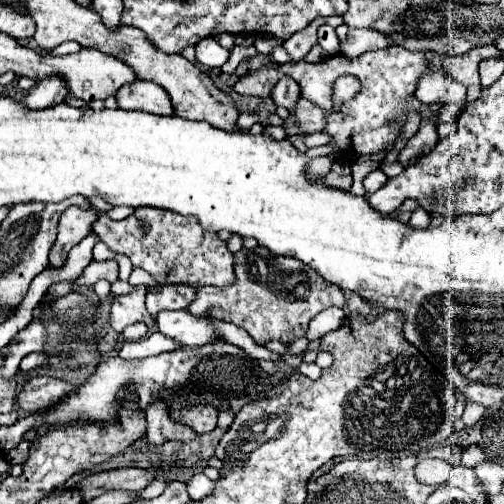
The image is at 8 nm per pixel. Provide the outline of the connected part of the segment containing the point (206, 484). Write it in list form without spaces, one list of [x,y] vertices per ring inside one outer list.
[[[195,472],[191,476],[191,480],[187,482],[187,492],[193,500],[199,500],[199,498],[205,498],[207,492],[211,492],[213,488],[213,480],[209,480],[203,472]]]

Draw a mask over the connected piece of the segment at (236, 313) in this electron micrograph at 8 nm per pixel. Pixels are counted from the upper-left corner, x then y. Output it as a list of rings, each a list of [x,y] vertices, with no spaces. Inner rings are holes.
[[[263,246],[253,250],[243,248],[235,254],[235,276],[237,282],[231,286],[199,288],[189,310],[191,314],[233,322],[235,326],[245,328],[257,344],[265,344],[267,340],[281,340],[287,344],[293,338],[301,338],[305,336],[313,316],[323,312],[327,306],[345,306],[345,296],[339,286],[329,282],[325,284],[313,268],[291,256],[269,254]],[[265,284],[269,290],[265,290]]]

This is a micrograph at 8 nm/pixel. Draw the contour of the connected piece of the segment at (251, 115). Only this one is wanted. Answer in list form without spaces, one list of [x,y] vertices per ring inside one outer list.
[[[243,112],[241,116],[239,116],[239,126],[241,126],[241,130],[243,132],[249,132],[249,128],[253,126],[253,124],[257,124],[257,122],[261,122],[261,118],[259,118],[259,114],[255,114],[255,112]]]

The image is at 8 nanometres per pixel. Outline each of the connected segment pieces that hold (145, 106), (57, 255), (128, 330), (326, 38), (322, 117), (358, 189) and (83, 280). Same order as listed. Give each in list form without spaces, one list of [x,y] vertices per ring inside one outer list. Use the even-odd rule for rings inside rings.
[[[135,80],[131,84],[123,84],[123,88],[115,94],[117,106],[123,110],[141,110],[157,116],[171,116],[173,106],[167,98],[167,92],[153,82]]]
[[[71,206],[61,214],[59,236],[57,236],[57,242],[49,254],[51,268],[65,266],[69,250],[93,232],[93,224],[97,218],[99,218],[99,214],[95,210],[83,210],[77,206]]]
[[[139,322],[131,326],[127,326],[123,330],[122,334],[127,340],[136,341],[141,338],[144,338],[147,332],[148,332],[148,327],[146,327],[146,324],[144,324],[143,322]]]
[[[321,26],[321,28],[319,28],[319,46],[321,46],[329,56],[339,54],[339,40],[337,40],[335,30],[333,30],[331,26]]]
[[[305,98],[299,100],[299,106],[293,118],[303,128],[303,132],[323,132],[327,126],[327,114]]]
[[[391,148],[389,150],[379,150],[379,152],[373,152],[373,154],[361,156],[361,158],[357,158],[353,162],[353,186],[351,186],[353,194],[365,194],[365,190],[363,190],[363,178],[371,170],[375,170],[389,152],[391,152]]]
[[[105,260],[105,262],[91,262],[83,274],[75,280],[81,286],[91,286],[97,280],[107,280],[107,282],[115,282],[119,278],[119,264],[115,260]]]

